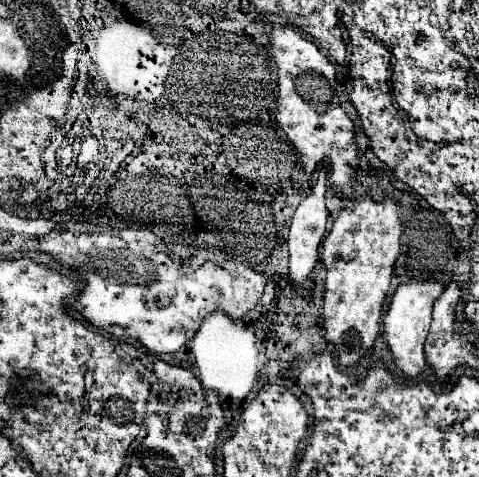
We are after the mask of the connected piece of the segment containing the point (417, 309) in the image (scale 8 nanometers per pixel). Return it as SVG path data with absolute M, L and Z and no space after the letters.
M411 279L411 281L399 285L395 295L391 297L389 311L383 319L383 335L385 335L385 341L389 343L395 365L407 377L417 377L425 367L423 343L425 343L425 337L427 337L429 325L431 325L431 307L433 307L433 301L443 293L443 289L445 289L445 285L441 281Z

